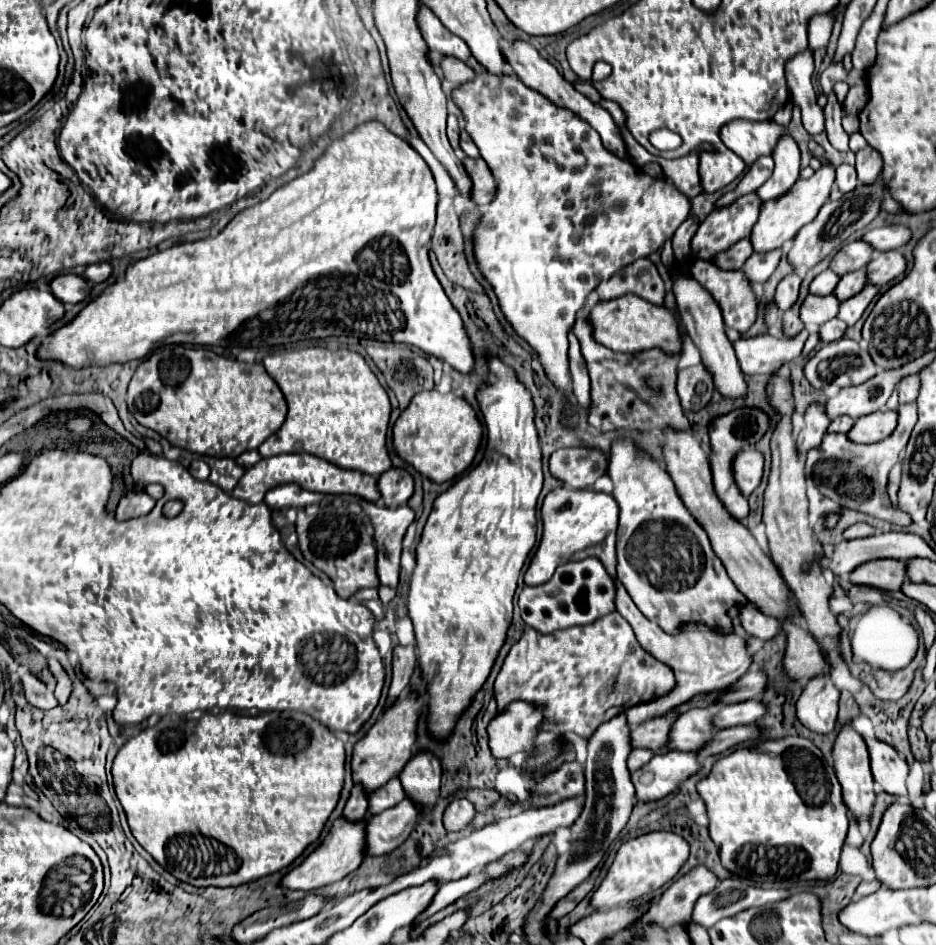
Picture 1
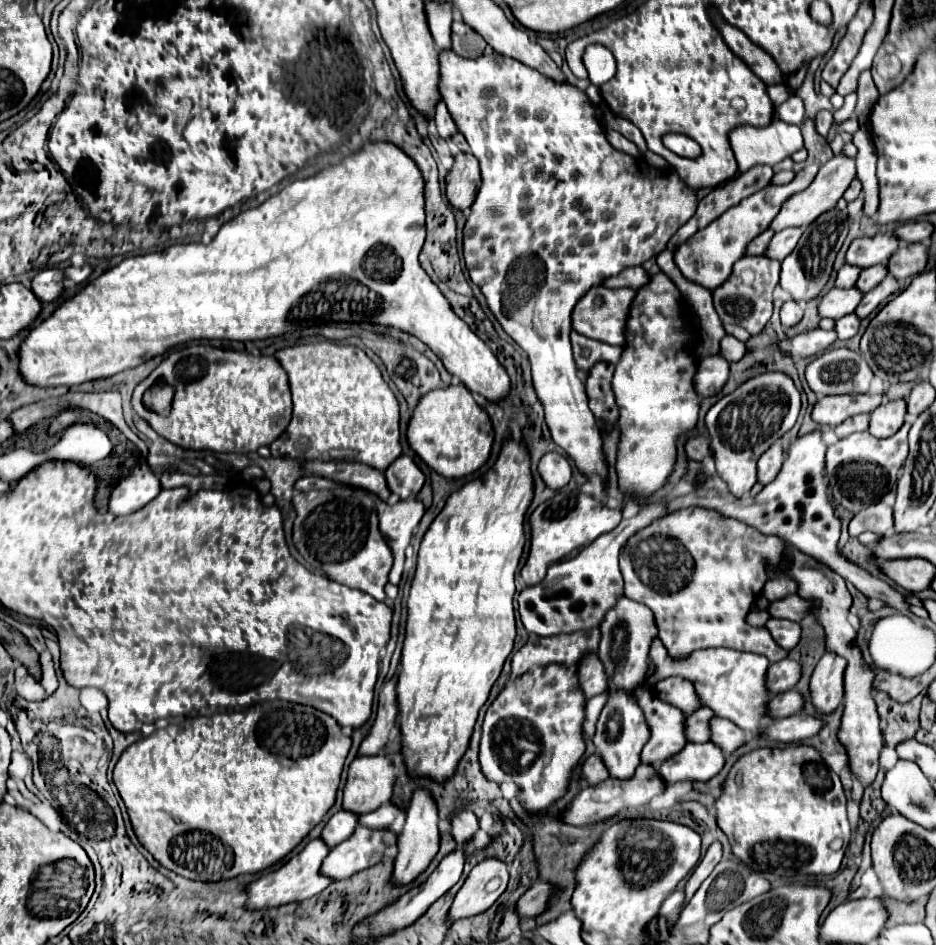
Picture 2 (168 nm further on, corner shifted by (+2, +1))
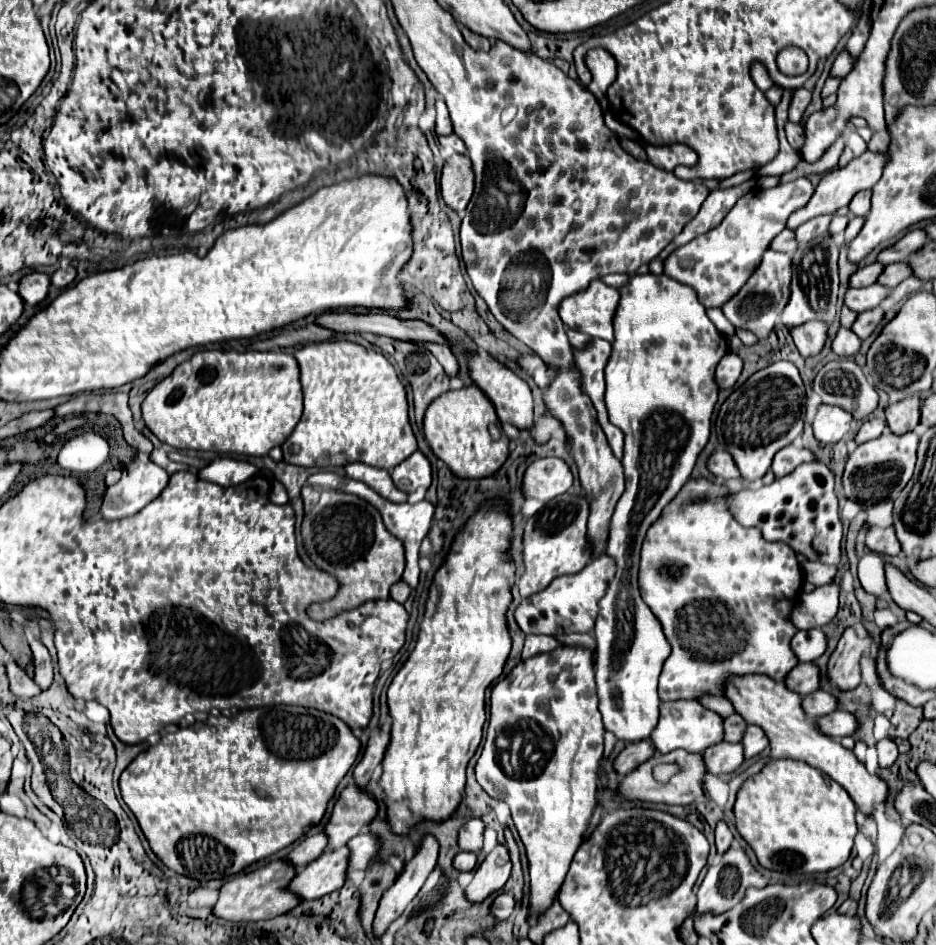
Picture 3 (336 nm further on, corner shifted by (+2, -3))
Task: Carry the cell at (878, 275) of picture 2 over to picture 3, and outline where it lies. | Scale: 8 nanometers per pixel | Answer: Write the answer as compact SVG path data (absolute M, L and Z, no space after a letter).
M896 262L896 264L888 264L884 266L882 270L882 276L878 276L878 284L882 284L884 288L894 288L896 284L900 284L904 278L908 278L912 272L910 272L910 266L904 264L904 262Z

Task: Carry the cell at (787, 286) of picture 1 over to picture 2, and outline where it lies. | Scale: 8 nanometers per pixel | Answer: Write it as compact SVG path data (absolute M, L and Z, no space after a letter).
M786 300L784 306L782 306L782 310L780 310L782 324L784 324L786 328L796 326L796 324L802 320L802 316L804 316L804 308L806 308L806 304L794 304L792 300Z

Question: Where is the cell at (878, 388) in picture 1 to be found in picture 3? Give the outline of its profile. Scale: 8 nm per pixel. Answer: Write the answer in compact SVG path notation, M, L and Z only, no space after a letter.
M820 404L818 406L818 412L816 412L816 418L812 422L814 436L822 444L838 442L852 428L852 420L854 418L844 408L834 408L834 406Z

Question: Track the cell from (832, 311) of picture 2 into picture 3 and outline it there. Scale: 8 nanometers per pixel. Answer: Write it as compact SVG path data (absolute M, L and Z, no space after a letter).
M872 284L866 288L848 288L844 294L844 306L852 312L864 312L876 308L884 302L886 288L880 284Z

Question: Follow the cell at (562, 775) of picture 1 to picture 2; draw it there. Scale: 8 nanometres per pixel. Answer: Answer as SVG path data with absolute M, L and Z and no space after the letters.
M600 754L590 756L590 758L584 762L582 772L584 772L584 776L590 780L590 784L598 784L598 782L602 782L602 780L606 780L606 778L610 776L610 774L608 774L608 768L606 768L606 764L602 762L602 756L600 756Z

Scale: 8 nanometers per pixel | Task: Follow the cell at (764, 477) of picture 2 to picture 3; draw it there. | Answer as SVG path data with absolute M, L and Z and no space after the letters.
M790 444L790 446L786 446L786 448L782 448L782 450L776 452L770 470L774 472L776 478L782 478L782 476L790 474L798 464L810 462L810 460L814 460L814 454L812 452L808 452L804 448L794 448Z

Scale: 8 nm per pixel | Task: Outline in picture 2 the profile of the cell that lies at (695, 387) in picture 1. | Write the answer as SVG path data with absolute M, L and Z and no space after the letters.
M714 354L702 358L698 362L698 376L694 380L694 384L698 384L698 394L702 398L718 394L726 384L728 376L730 376L730 362L724 356Z

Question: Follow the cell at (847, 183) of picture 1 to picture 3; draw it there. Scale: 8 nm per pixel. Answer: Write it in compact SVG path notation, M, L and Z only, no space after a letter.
M862 190L862 192L858 192L854 198L852 198L852 202L850 202L850 212L854 214L854 216L866 216L868 214L868 210L870 210L870 196L872 196L872 190Z

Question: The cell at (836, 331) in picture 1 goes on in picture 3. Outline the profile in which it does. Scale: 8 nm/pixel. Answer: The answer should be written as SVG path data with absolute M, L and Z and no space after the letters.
M880 306L878 308L872 308L872 310L866 310L866 312L860 312L858 318L852 324L854 334L860 336L862 340L868 338L874 332L874 328L878 326L878 322L882 320L882 316L884 316L884 310Z

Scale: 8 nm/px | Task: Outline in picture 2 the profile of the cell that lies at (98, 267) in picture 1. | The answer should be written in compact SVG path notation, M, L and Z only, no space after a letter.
M84 264L84 266L80 266L80 268L76 268L76 266L64 268L64 276L66 276L70 282L74 282L74 284L82 284L84 280L88 280L90 272L92 272L92 266L90 266L90 264Z

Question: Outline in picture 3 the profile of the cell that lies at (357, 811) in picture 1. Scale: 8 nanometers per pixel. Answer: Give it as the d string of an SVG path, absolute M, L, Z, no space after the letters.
M320 832L316 836L310 836L306 838L298 848L294 848L290 854L288 854L288 860L298 866L298 868L304 868L306 864L310 864L312 860L316 860L318 856L322 856L326 850L326 832Z

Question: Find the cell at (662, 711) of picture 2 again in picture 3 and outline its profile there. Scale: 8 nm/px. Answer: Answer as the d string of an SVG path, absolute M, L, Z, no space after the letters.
M676 700L670 704L660 704L660 722L650 734L650 742L658 754L682 748L686 752L702 752L704 748L718 744L722 740L722 718L700 706L696 700Z

